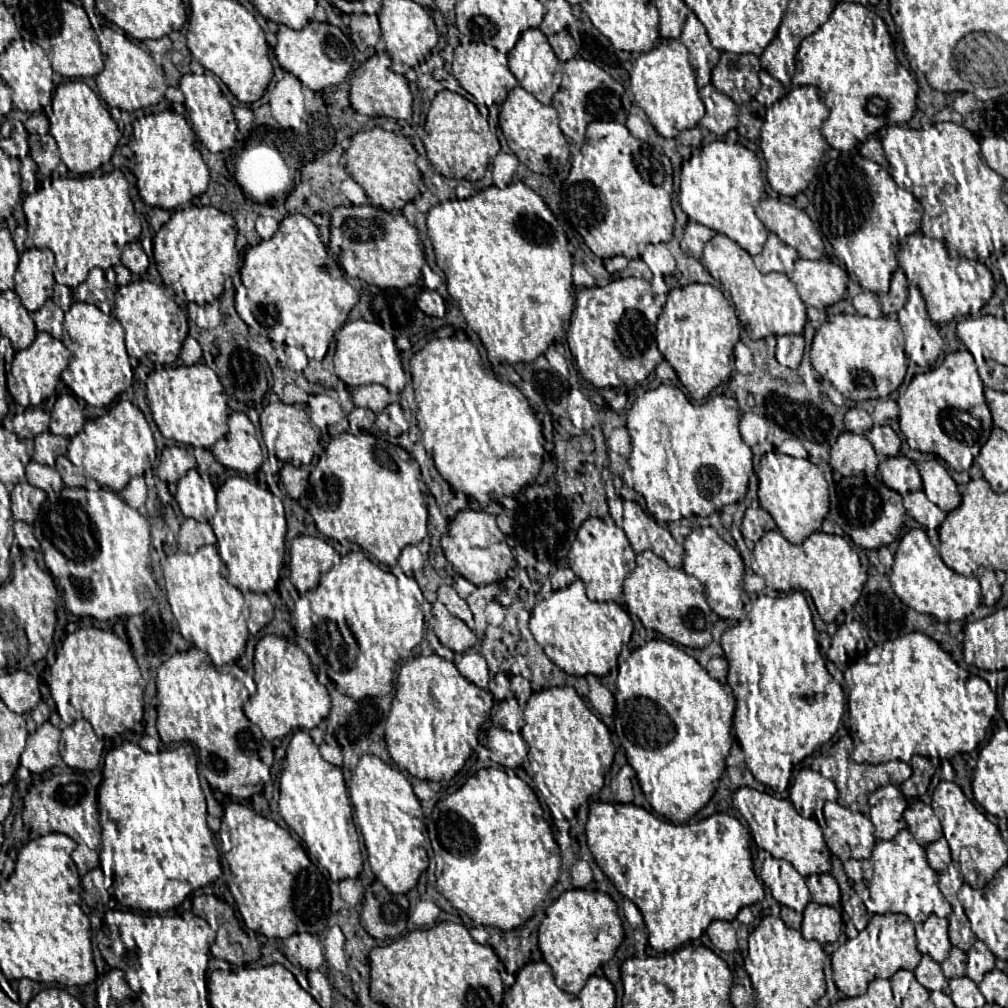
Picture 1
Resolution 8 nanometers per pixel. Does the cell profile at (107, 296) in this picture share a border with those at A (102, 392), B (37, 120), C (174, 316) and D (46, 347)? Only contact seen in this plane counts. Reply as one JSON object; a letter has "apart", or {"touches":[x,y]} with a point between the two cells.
{"A":{"touches":[94,305]},"B":"apart","C":{"touches":[114,299]},"D":"apart"}

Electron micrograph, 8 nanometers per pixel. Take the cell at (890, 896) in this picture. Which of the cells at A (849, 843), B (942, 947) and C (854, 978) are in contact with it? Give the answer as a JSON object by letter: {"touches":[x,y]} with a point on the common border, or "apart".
{"A":{"touches":[872,849]},"B":{"touches":[928,917]},"C":{"touches":[895,913]}}

